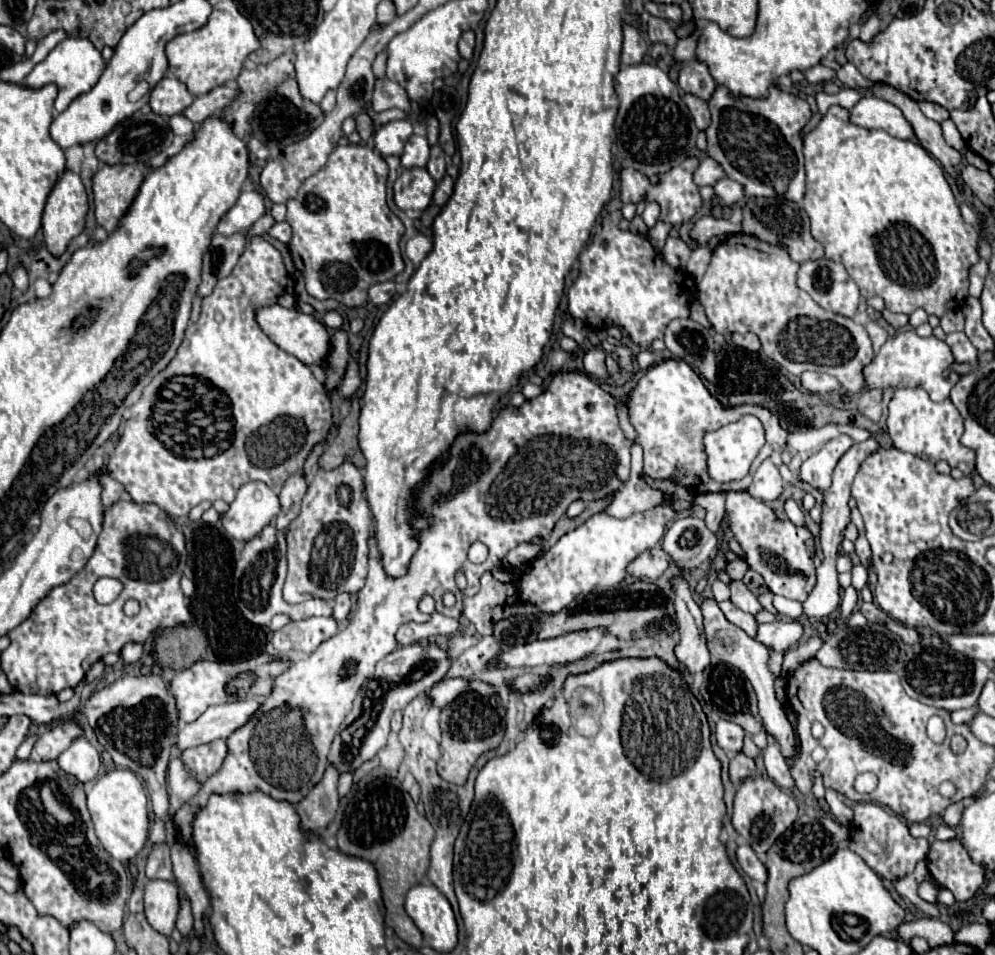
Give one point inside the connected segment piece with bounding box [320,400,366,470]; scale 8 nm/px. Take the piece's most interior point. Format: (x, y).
(345, 446)

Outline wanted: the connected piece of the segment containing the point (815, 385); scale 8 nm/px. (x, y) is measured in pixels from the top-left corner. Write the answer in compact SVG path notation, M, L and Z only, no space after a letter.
M802 372L800 382L802 382L802 386L808 392L814 392L814 394L824 394L824 392L836 392L836 390L840 390L840 382L836 378L830 378L828 374Z

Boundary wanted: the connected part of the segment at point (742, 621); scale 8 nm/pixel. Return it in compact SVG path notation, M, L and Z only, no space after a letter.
M724 600L724 602L720 602L718 606L720 606L720 610L722 610L722 614L726 616L728 622L732 622L732 624L738 626L738 628L742 628L750 638L756 636L756 620L754 620L752 614L742 612L740 608L736 608L736 606L732 604L732 600Z

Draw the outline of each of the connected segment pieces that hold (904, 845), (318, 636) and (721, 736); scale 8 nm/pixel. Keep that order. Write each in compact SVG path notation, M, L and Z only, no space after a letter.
M856 804L854 806L854 826L860 826L860 834L854 830L852 840L856 846L852 850L864 858L864 862L874 868L880 876L888 878L890 882L900 880L902 876L910 874L918 860L922 860L928 854L928 840L926 838L912 838L908 832L908 826L892 812L886 812L878 804Z
M308 618L302 622L290 622L280 630L278 652L314 652L324 640L338 632L334 618Z
M720 720L720 722L716 722L714 734L716 734L718 746L720 746L724 752L728 752L730 756L734 756L736 752L742 750L742 738L744 738L746 732L744 732L738 724L728 722L728 720Z

